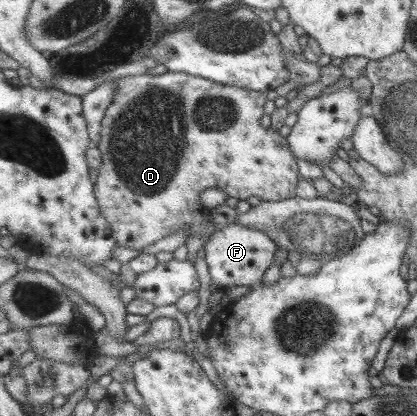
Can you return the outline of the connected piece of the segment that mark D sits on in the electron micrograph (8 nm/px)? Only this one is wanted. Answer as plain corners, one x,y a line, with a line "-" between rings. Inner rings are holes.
167,71
158,75
145,73
118,79
118,91
115,93
111,106
107,109
103,120
103,132
100,134
101,140
98,142
98,147
102,152
102,165
94,185
102,213
107,217
108,223
114,232
114,237
119,241
119,244
127,248
144,251
144,248
155,244
157,240
161,240
165,236
171,236
171,234
175,234
177,230
181,229
188,230
187,237
202,235
205,242
207,242
216,230
216,224
209,216
209,209
199,199
199,194
207,188
217,187
224,191
227,196
238,200
256,196
263,201
273,202
299,196
298,184
301,176
298,158
291,152
287,137
281,136
279,132
272,128
265,128
261,124
261,118
265,116
265,102
267,102
267,92
223,84
186,72

